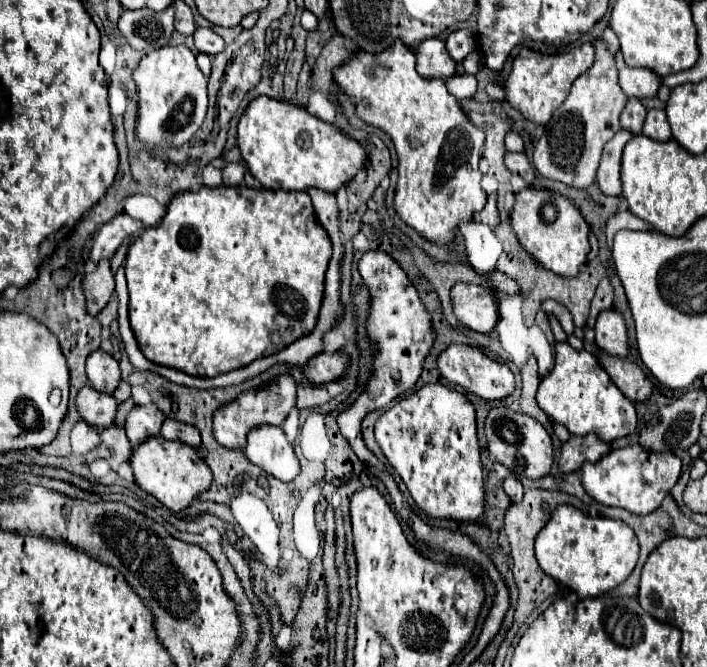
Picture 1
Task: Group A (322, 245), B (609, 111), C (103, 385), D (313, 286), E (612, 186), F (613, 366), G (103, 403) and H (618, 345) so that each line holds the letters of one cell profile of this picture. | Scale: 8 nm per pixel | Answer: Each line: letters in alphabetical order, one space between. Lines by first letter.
A D
B
C
E
F
G
H

